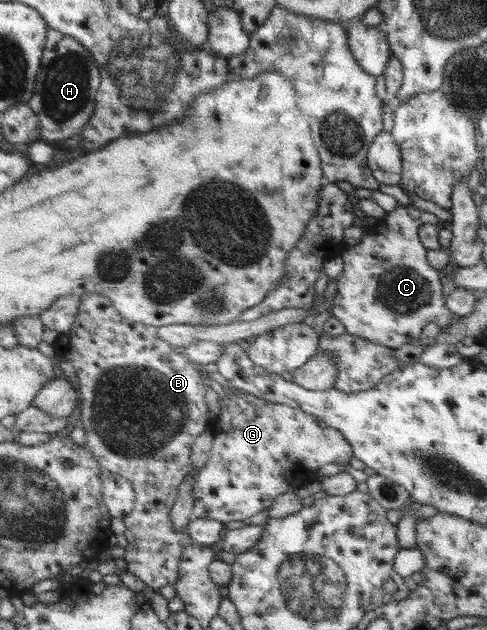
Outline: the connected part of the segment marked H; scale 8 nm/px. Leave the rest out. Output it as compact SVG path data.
M49 28L35 94L28 103L41 121L41 135L38 139L59 142L83 133L96 111L101 77L97 60L75 37Z

